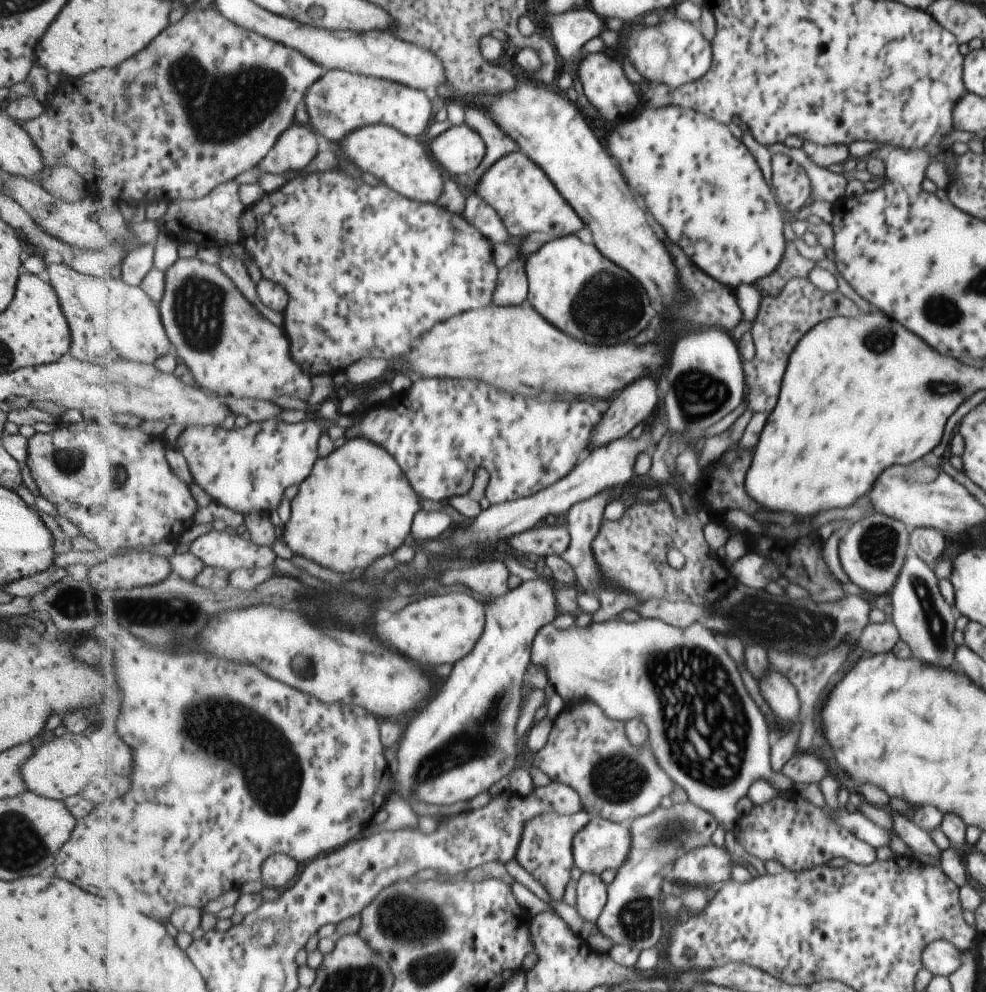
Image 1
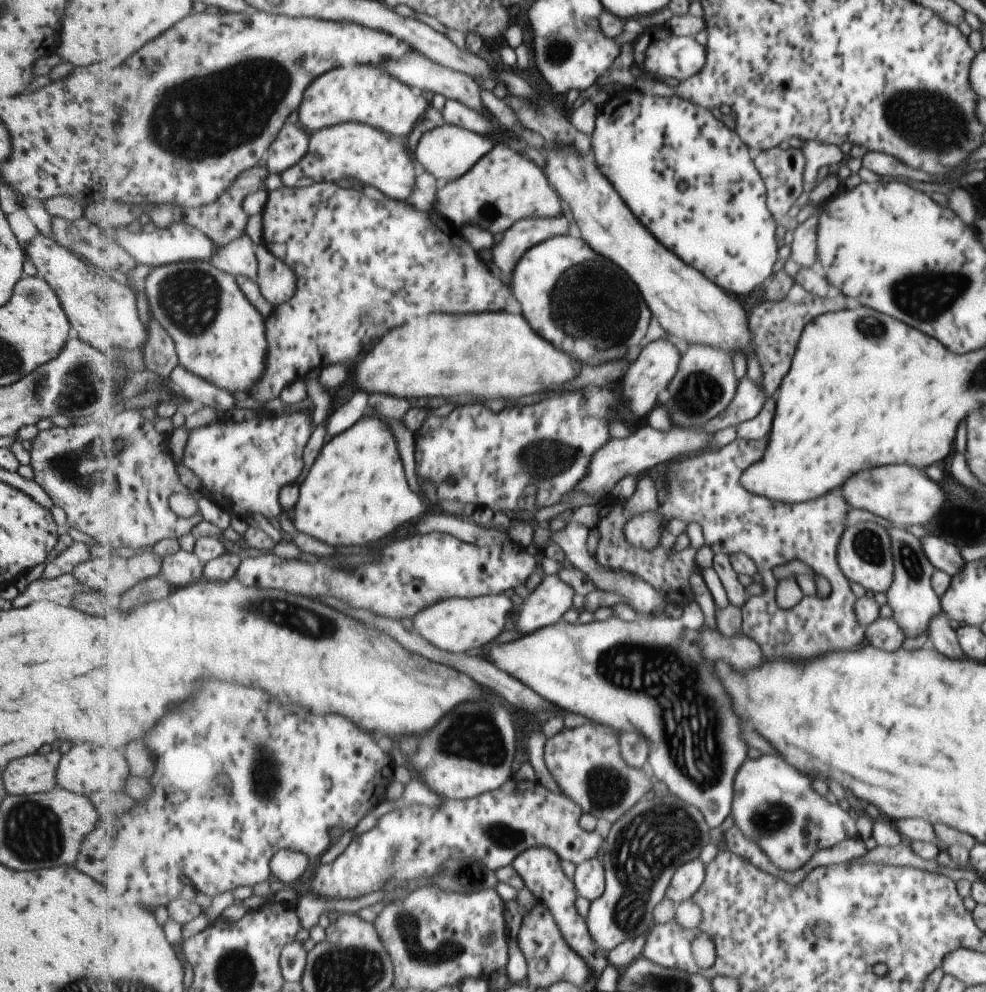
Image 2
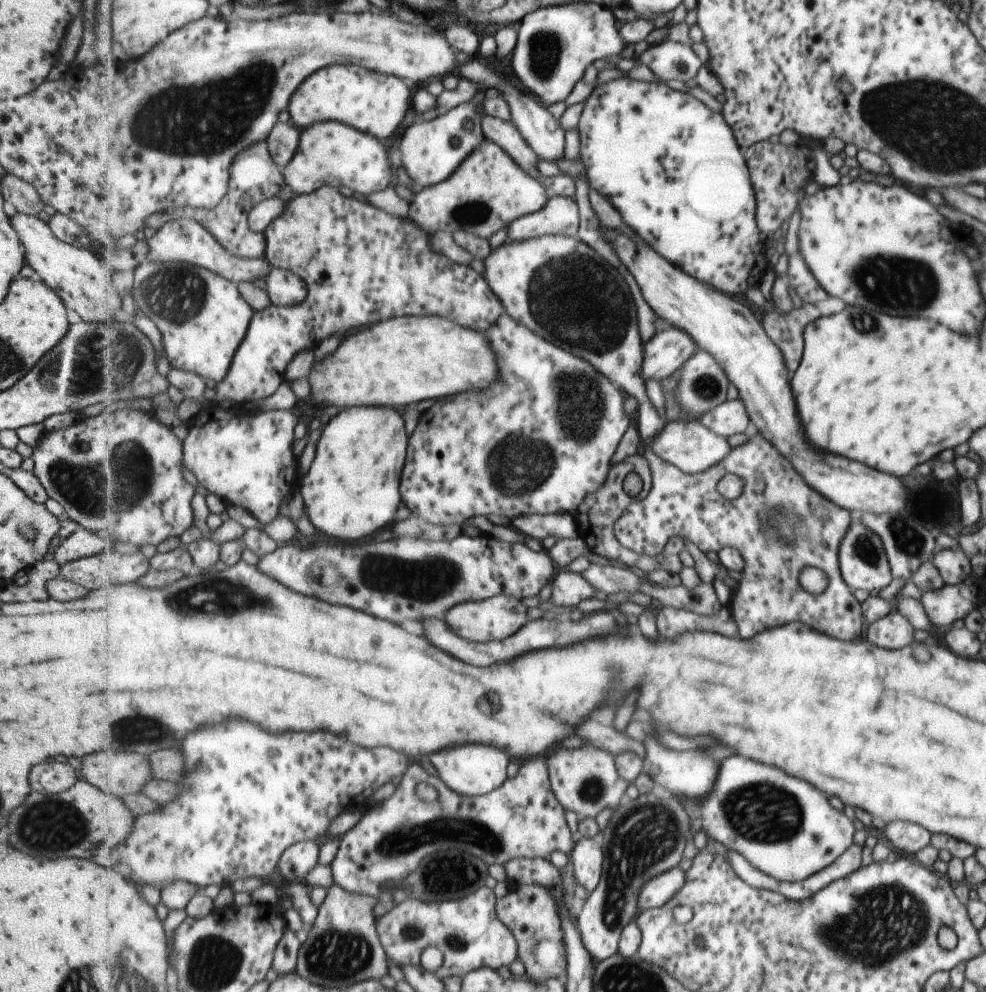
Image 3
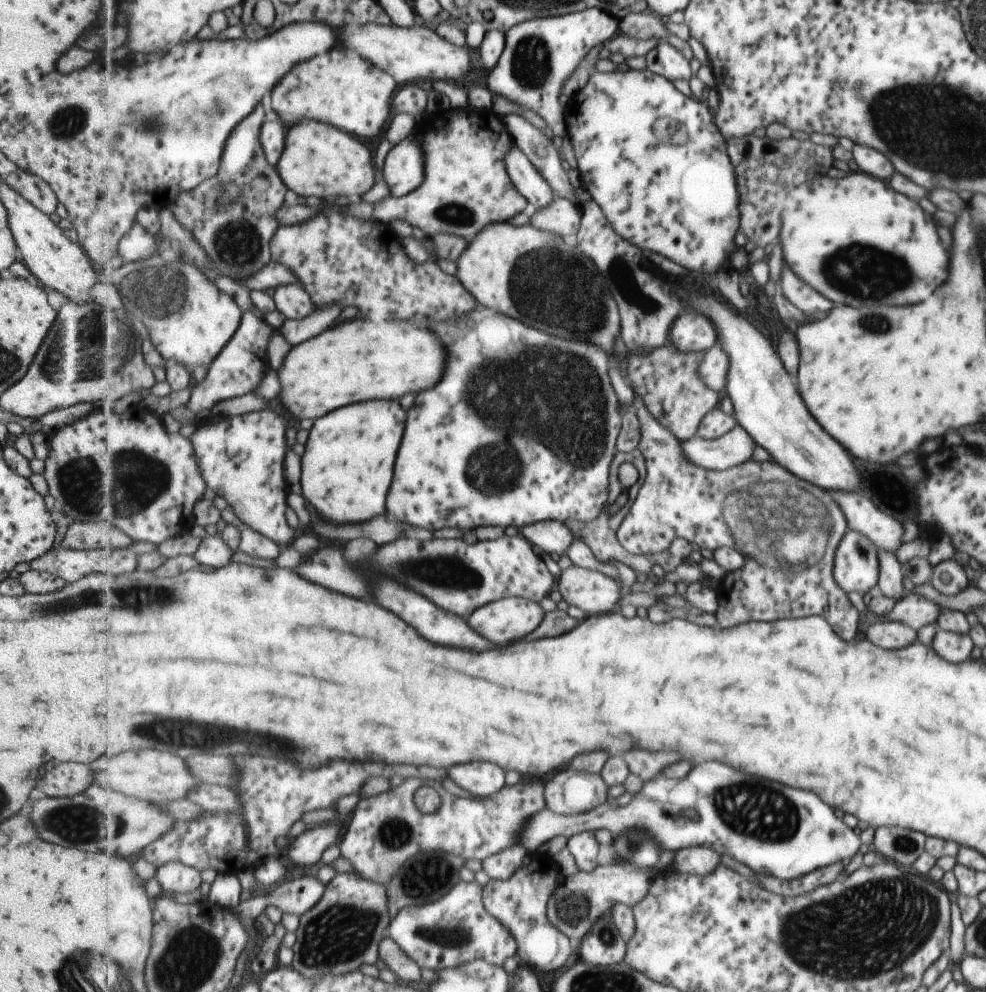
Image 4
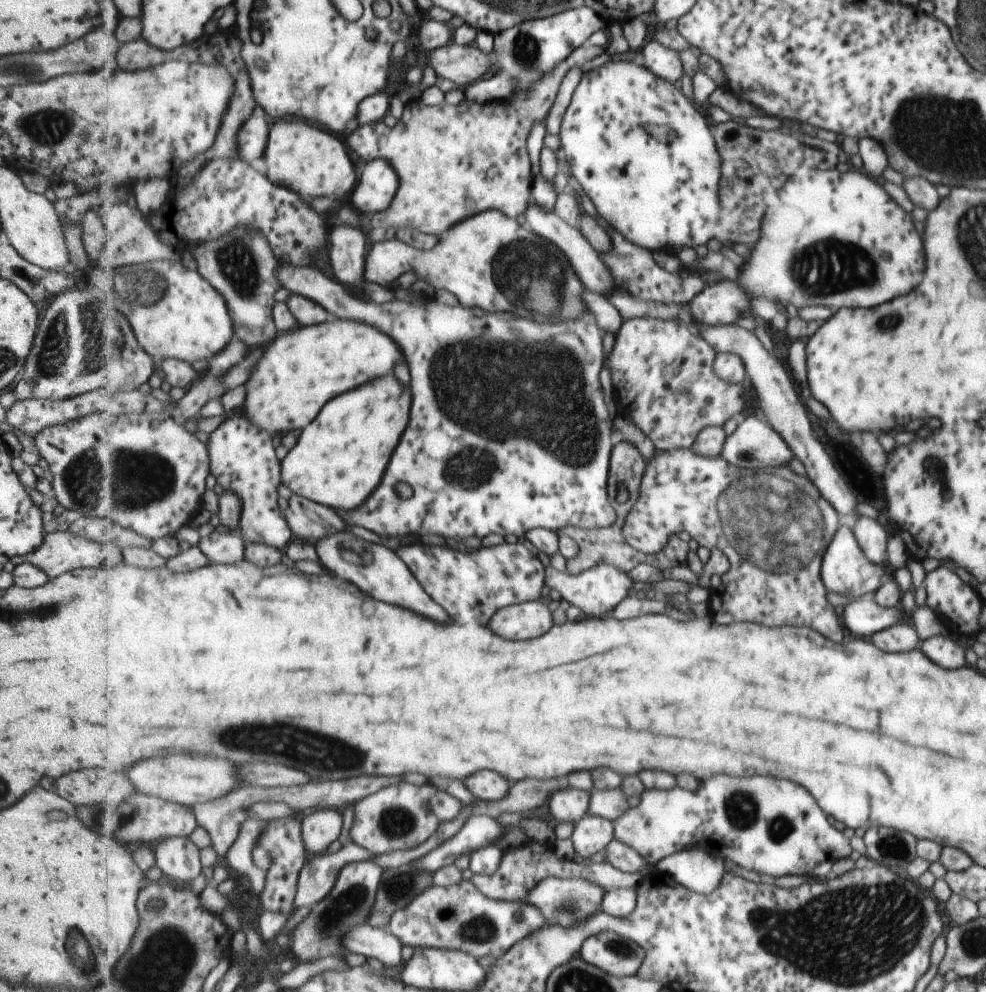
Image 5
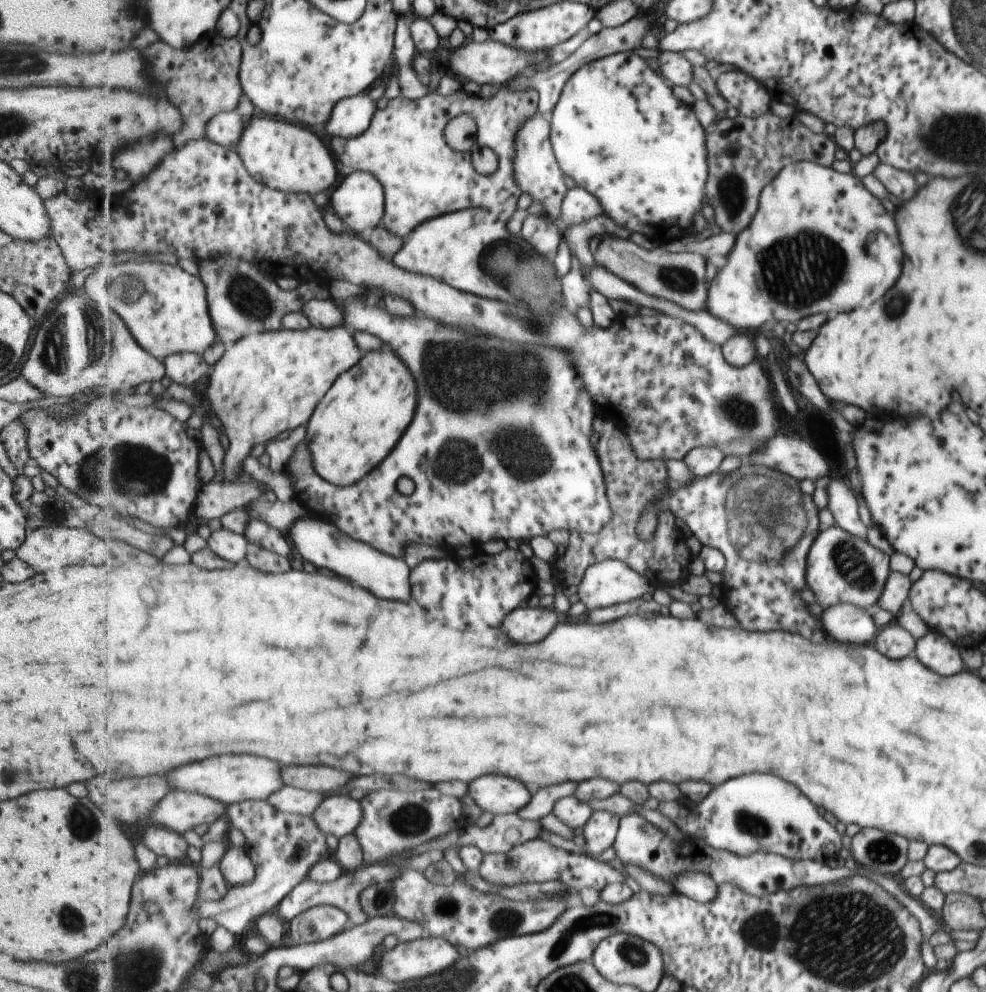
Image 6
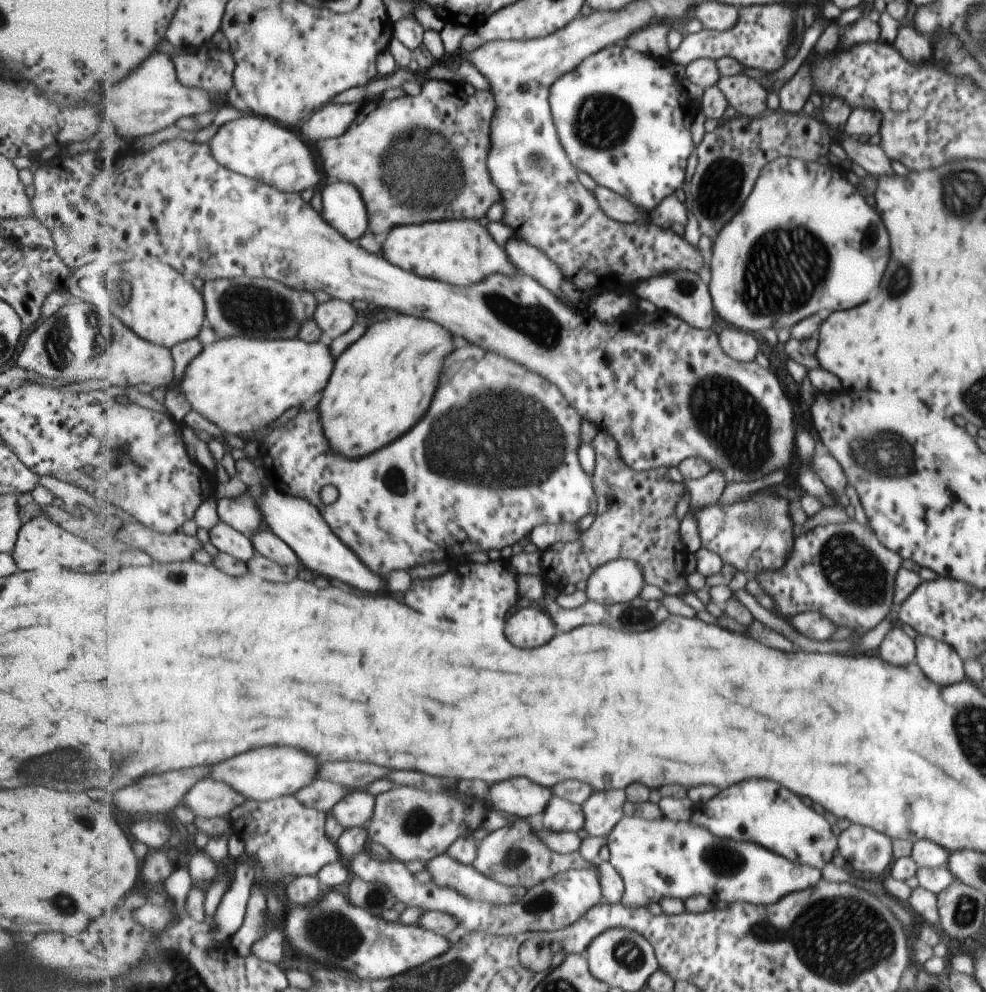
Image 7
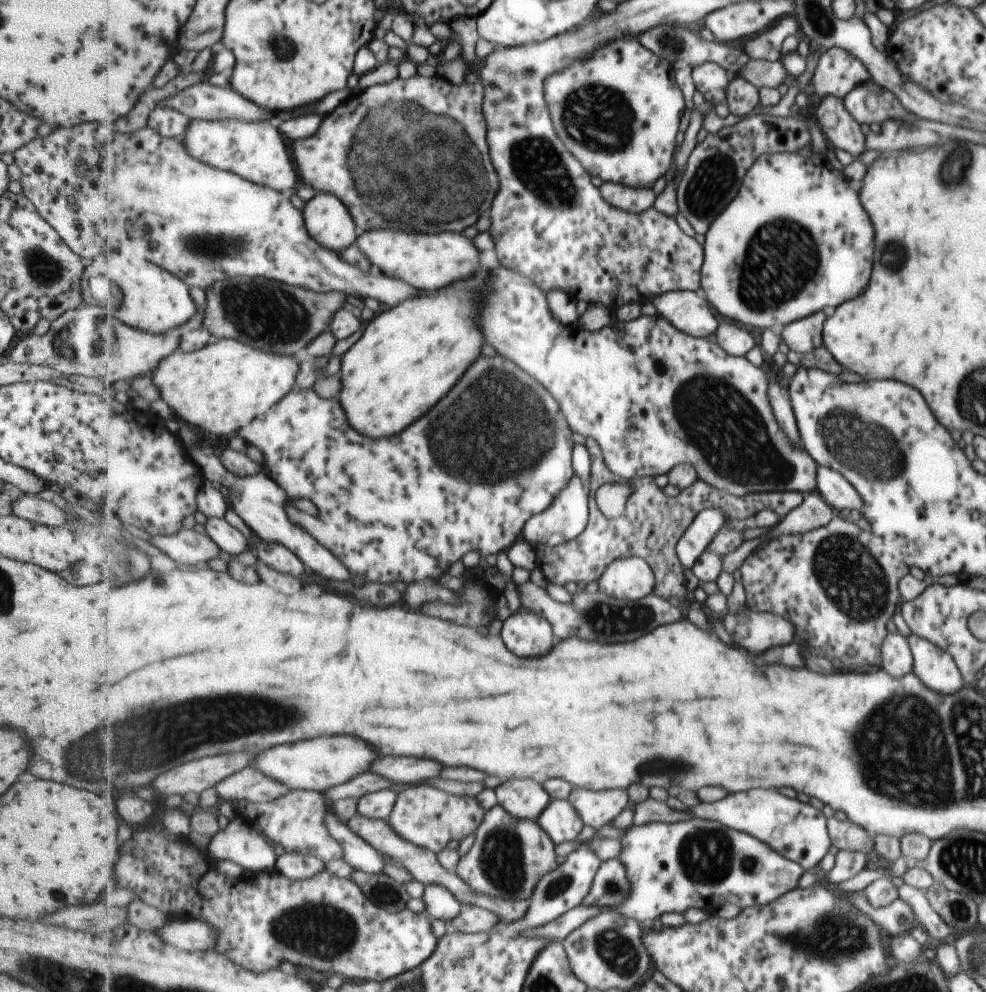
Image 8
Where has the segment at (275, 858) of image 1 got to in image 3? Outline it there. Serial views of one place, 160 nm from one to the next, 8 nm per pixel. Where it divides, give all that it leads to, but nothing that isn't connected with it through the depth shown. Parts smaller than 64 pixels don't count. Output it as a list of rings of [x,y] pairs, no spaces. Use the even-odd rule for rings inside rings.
[[[309,840],[309,842],[299,842],[295,846],[290,846],[283,853],[277,868],[287,884],[293,881],[305,881],[306,874],[318,865],[319,847],[317,842]]]

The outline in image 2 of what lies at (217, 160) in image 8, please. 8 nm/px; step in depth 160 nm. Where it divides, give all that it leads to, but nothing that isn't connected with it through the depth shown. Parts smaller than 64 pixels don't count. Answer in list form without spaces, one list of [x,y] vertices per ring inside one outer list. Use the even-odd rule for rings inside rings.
[[[339,123],[311,136],[307,158],[281,174],[283,186],[302,189],[315,182],[339,182],[343,178],[375,186],[391,198],[408,202],[416,183],[415,158],[407,152],[406,138],[385,134],[365,123]]]

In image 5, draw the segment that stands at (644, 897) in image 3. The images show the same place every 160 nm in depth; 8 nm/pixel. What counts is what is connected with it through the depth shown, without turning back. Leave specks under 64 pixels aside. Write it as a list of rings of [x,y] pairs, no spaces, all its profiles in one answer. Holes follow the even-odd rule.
[[[575,876],[570,878],[549,877],[534,889],[531,889],[526,898],[531,904],[543,911],[549,925],[559,923],[561,926],[568,927],[601,910],[600,906],[606,892],[605,889],[597,886],[589,879]]]

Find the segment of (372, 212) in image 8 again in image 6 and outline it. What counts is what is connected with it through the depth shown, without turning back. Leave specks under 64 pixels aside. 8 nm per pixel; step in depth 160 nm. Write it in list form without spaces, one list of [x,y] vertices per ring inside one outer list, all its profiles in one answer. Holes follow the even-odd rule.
[[[508,82],[495,95],[489,98],[482,98],[478,95],[468,93],[463,87],[450,95],[441,96],[435,92],[429,93],[419,100],[409,100],[403,96],[397,96],[388,101],[383,110],[377,110],[373,116],[373,122],[369,125],[369,130],[359,136],[359,138],[333,138],[331,146],[337,152],[339,158],[339,170],[341,172],[357,172],[357,170],[367,170],[375,174],[383,182],[385,194],[387,194],[387,210],[383,216],[383,224],[391,234],[399,234],[401,238],[409,236],[419,224],[431,220],[431,218],[442,217],[455,212],[455,210],[465,210],[465,208],[485,208],[491,213],[495,212],[497,218],[504,221],[509,220],[511,216],[517,214],[517,202],[524,192],[519,188],[515,178],[514,158],[515,145],[514,140],[519,129],[526,123],[529,117],[532,117],[538,110],[540,103],[540,94],[535,89],[527,91],[515,91]],[[459,114],[469,114],[473,116],[476,126],[477,136],[475,144],[481,148],[490,148],[498,157],[498,168],[491,176],[483,176],[473,168],[471,162],[471,152],[455,152],[451,146],[447,146],[443,138],[443,128],[449,124],[451,118]]]

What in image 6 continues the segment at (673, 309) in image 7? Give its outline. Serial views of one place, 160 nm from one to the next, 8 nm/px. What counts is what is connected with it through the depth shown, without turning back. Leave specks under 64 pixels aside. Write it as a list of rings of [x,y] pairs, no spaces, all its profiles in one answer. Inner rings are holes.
[[[611,234],[591,238],[589,249],[599,266],[605,266],[642,293],[674,302],[690,311],[709,312],[708,294],[711,282],[707,280],[707,262],[701,254],[671,254],[667,250],[661,250],[659,246],[647,246],[638,239],[621,240]]]

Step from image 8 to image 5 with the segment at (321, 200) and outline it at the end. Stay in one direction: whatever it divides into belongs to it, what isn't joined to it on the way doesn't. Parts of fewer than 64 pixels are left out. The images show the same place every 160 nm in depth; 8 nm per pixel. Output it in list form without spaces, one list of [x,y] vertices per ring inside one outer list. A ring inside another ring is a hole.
[[[385,160],[365,164],[365,178],[361,172],[359,186],[353,192],[353,206],[361,212],[383,212],[391,206],[397,192],[397,172]]]

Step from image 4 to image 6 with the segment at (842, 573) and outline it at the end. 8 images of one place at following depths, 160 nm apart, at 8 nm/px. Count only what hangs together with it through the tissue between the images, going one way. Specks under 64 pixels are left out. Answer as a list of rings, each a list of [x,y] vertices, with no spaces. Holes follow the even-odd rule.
[[[833,524],[814,536],[806,554],[805,579],[815,601],[822,609],[836,604],[852,604],[867,611],[867,608],[882,594],[883,582],[889,574],[889,558],[867,543],[865,538],[856,537]]]

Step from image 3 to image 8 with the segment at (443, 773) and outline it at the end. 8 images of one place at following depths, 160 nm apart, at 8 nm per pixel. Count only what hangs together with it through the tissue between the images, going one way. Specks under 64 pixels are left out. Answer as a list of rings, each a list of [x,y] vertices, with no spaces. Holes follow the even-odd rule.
[[[507,780],[494,789],[497,804],[515,818],[537,821],[552,801],[550,793],[535,780]]]

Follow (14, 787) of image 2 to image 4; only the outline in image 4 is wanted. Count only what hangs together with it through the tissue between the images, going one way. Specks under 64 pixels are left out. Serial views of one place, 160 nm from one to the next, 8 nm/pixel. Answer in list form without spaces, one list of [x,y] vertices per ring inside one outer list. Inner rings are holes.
[[[61,764],[37,780],[37,790],[46,797],[72,797],[93,784],[91,770],[85,764]]]

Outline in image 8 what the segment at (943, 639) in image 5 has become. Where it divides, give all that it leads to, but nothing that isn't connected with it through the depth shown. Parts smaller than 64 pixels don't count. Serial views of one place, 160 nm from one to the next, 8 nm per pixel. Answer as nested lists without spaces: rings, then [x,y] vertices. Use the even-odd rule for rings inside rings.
[[[913,633],[906,639],[912,654],[912,673],[922,681],[923,686],[931,688],[931,690],[935,690],[939,694],[953,694],[962,687],[962,678],[949,654],[943,652],[938,646],[927,642],[927,640],[915,636]]]

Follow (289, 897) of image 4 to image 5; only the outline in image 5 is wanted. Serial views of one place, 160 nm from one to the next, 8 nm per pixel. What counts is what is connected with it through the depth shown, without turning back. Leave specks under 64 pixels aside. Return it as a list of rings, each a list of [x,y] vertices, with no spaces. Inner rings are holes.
[[[353,840],[336,853],[321,853],[311,856],[305,863],[298,880],[294,900],[297,908],[312,908],[333,890],[340,872],[355,861],[372,861],[375,853],[358,845]]]

